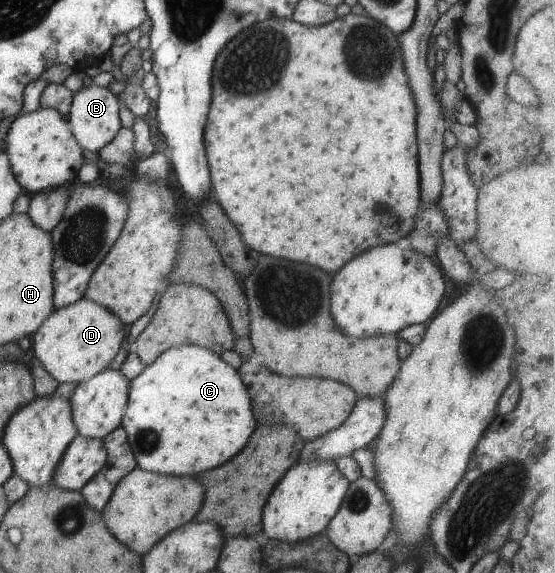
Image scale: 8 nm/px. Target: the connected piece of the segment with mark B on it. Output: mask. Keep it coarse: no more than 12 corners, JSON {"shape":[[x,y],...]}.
{"shape":[[73,93],[69,124],[81,149],[98,151],[121,128],[117,93]]}

